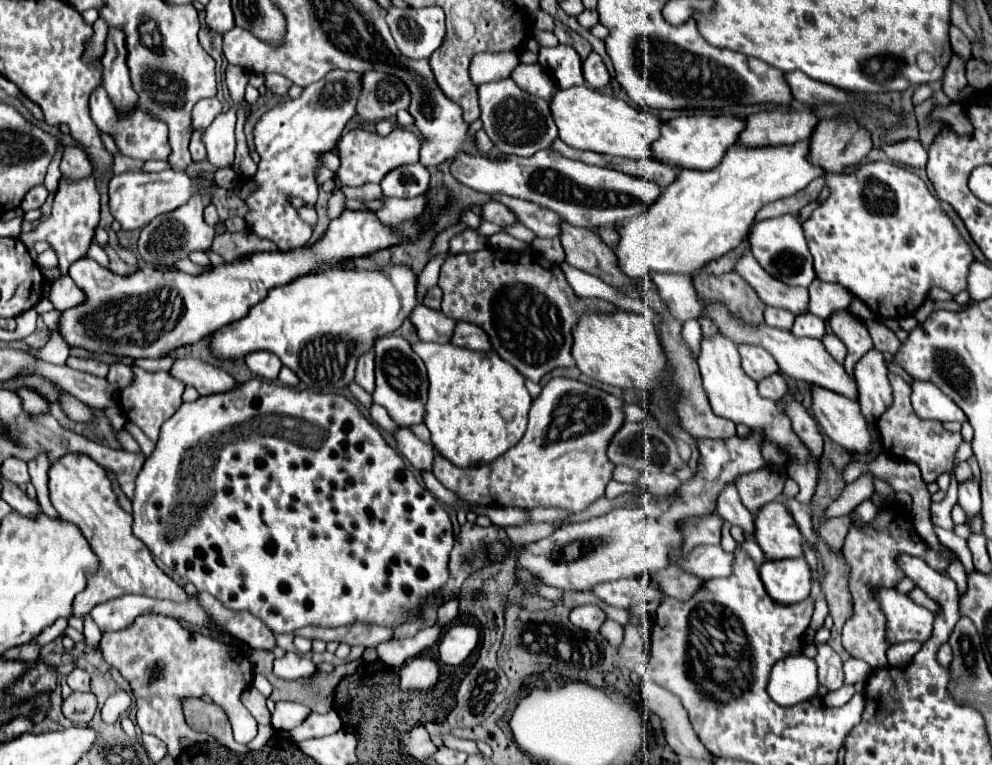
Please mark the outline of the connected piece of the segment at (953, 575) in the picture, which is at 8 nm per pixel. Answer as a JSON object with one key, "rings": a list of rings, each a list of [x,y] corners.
{"rings":[[[956,559],[956,561],[952,561],[952,567],[948,567],[948,577],[956,581],[958,595],[962,597],[962,595],[966,593],[966,581],[968,581],[968,577],[966,577],[966,573],[964,573],[964,567],[962,567],[962,563],[960,563],[958,559]]]}

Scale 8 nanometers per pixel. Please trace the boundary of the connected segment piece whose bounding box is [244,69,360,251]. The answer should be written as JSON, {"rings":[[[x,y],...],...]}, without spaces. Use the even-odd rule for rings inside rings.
{"rings":[[[336,69],[324,79],[308,85],[298,99],[278,103],[256,121],[252,135],[260,163],[256,173],[250,177],[254,191],[244,199],[248,207],[244,221],[260,239],[276,243],[282,251],[308,243],[312,227],[300,219],[290,197],[300,197],[308,204],[316,202],[316,169],[322,167],[318,155],[334,149],[344,125],[354,117],[356,95],[360,95],[360,73]]]}

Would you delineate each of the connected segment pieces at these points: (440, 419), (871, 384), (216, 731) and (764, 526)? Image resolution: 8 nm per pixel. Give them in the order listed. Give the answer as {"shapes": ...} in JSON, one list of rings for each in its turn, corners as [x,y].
{"shapes":[[[[422,341],[414,343],[412,349],[416,351],[416,355],[420,355],[420,359],[428,369],[430,389],[428,389],[424,425],[430,429],[432,443],[438,453],[442,453],[456,467],[472,467],[494,461],[522,439],[532,399],[524,385],[524,377],[510,363],[500,359],[496,351],[470,351],[454,345],[422,343]]],[[[868,351],[854,367],[858,385],[858,403],[868,423],[874,423],[892,405],[892,387],[888,383],[888,367],[880,351]]],[[[186,699],[184,701],[186,723],[194,731],[210,733],[216,741],[230,745],[230,721],[224,709],[216,703],[206,703],[202,699]]],[[[772,501],[756,515],[756,541],[768,561],[802,557],[804,537],[786,505]]]]}

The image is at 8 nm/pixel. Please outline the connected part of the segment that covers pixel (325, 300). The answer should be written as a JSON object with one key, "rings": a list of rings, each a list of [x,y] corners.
{"rings":[[[386,265],[380,271],[328,269],[304,275],[284,287],[274,287],[250,313],[212,335],[216,357],[244,357],[252,351],[272,351],[298,379],[320,393],[334,393],[354,381],[358,357],[374,351],[380,337],[396,331],[418,305],[418,277],[408,265]]]}

